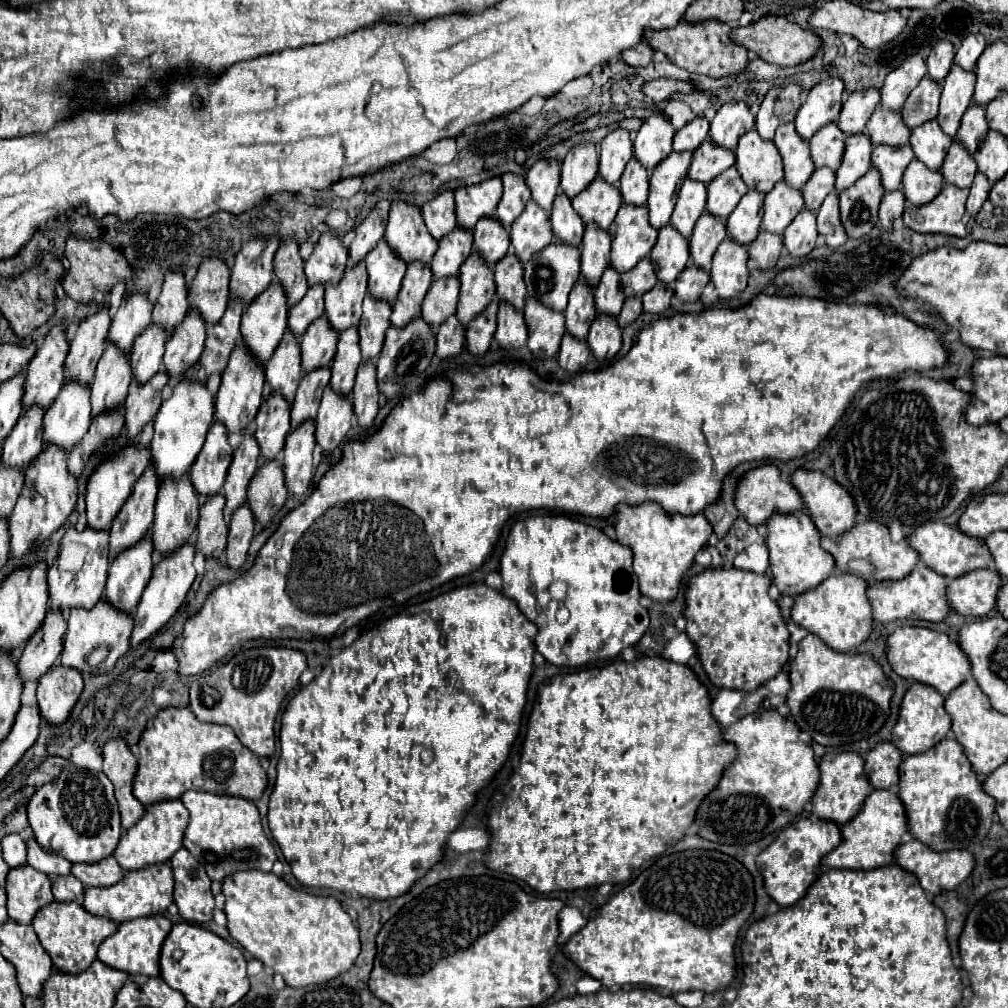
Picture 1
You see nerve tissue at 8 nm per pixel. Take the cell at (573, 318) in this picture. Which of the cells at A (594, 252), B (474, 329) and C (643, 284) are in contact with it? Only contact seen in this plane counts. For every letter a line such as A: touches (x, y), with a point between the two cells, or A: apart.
A: touches (587, 282)
B: apart
C: apart

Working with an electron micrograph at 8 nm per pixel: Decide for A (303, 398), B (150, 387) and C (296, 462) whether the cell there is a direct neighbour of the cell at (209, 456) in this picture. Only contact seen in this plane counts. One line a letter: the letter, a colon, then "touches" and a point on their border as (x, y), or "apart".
A: apart
B: apart
C: apart

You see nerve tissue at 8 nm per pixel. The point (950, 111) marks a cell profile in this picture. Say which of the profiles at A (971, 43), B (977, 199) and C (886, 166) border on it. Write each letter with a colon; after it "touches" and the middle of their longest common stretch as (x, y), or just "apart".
A: touches (963, 68)
B: apart
C: apart

